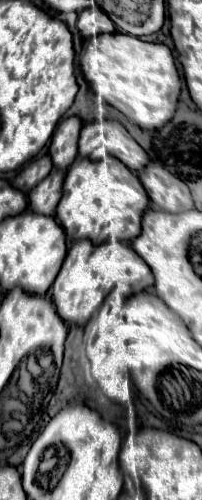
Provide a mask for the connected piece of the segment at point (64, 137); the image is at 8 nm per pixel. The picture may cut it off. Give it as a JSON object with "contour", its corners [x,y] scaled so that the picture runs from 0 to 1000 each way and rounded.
{"contour":[[[332,234],[282,250],[282,262],[262,266],[243,310],[262,318],[262,330],[302,342],[332,342],[342,330],[381,318],[381,278],[411,246],[391,234]]]}

